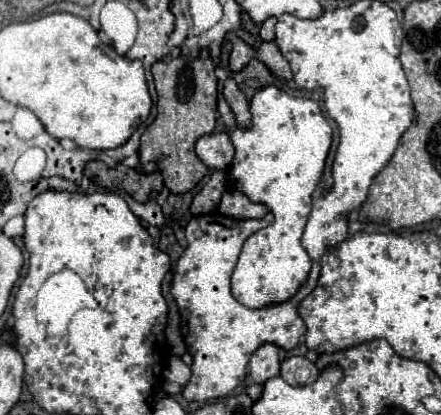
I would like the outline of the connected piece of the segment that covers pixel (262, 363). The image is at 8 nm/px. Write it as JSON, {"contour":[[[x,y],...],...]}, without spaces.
{"contour":[[[263,344],[249,360],[249,376],[261,386],[265,384],[265,380],[279,376],[279,368],[279,348],[273,344]]]}

